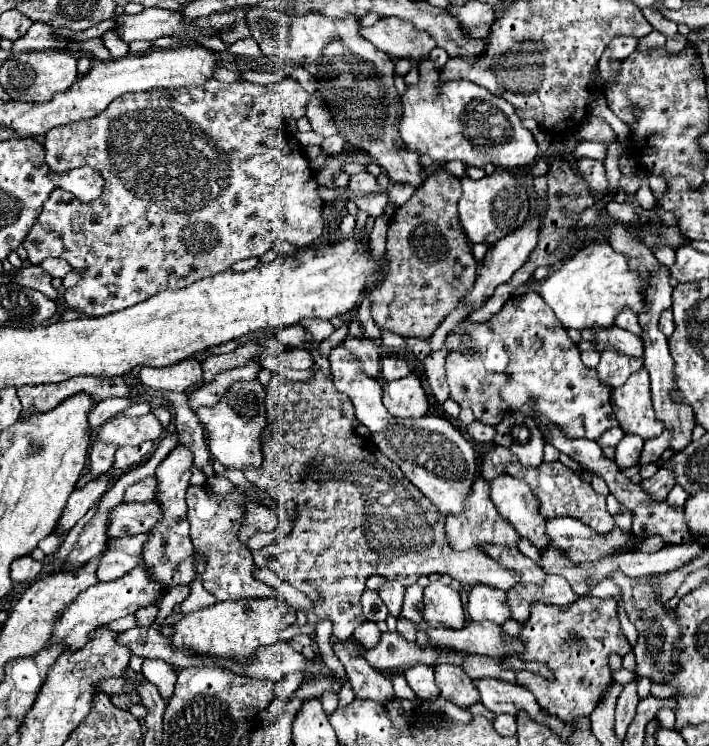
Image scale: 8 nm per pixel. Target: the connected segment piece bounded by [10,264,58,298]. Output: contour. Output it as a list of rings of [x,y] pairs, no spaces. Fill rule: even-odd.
[[[24,266],[24,268],[20,268],[18,272],[14,272],[12,276],[10,276],[10,280],[12,282],[16,282],[16,284],[26,284],[28,288],[34,288],[34,290],[38,290],[38,292],[42,292],[42,294],[46,294],[48,298],[56,298],[56,290],[52,288],[52,276],[48,274],[48,272],[44,272],[40,266]]]

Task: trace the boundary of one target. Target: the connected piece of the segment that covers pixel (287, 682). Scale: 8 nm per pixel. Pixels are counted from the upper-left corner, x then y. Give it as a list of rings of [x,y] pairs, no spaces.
[[[296,672],[296,674],[286,674],[282,680],[280,680],[280,686],[278,686],[278,690],[276,690],[276,702],[280,702],[280,700],[288,700],[294,692],[296,692],[296,688],[302,684],[302,680],[304,680],[304,674],[300,674],[300,672]]]

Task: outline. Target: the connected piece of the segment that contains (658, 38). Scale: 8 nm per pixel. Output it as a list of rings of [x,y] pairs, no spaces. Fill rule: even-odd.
[[[652,30],[648,36],[640,38],[640,44],[638,44],[636,50],[652,50],[652,48],[660,48],[660,46],[664,46],[664,42],[666,42],[666,36],[660,34],[660,32],[656,32],[656,30]]]

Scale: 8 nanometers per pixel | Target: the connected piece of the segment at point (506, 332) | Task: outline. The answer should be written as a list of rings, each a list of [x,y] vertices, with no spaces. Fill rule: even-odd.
[[[536,292],[510,298],[504,308],[484,324],[458,324],[446,338],[446,348],[450,352],[446,360],[450,398],[460,404],[460,408],[470,408],[482,424],[496,426],[508,410],[522,410],[528,416],[538,414],[542,424],[558,424],[570,438],[598,440],[604,430],[618,426],[610,404],[612,388],[596,382],[596,370],[582,364],[578,346]]]

